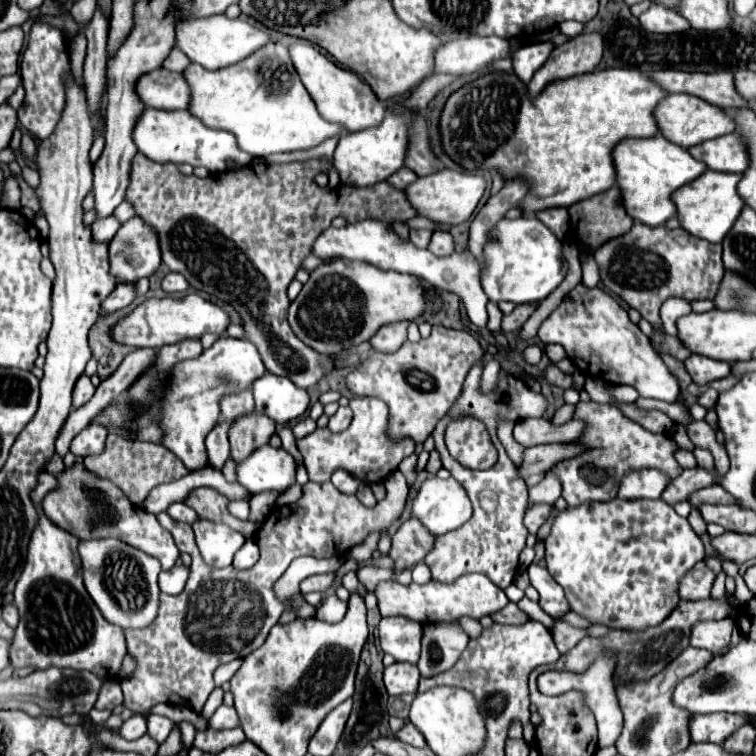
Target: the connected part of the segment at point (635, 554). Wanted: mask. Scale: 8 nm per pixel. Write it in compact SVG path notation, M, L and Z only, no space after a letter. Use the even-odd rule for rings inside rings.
M614 498L614 500L608 500L608 502L586 502L586 504L580 504L576 508L566 508L564 512L560 512L556 518L554 518L554 524L552 524L552 530L548 534L548 538L544 540L544 546L546 546L546 564L548 564L548 572L550 576L564 588L566 592L566 598L570 600L570 608L582 616L586 616L588 620L592 622L598 622L598 624L604 624L608 628L622 628L622 630L644 630L648 626L656 626L660 624L674 608L676 604L680 602L678 594L676 594L676 586L678 586L678 580L700 560L704 560L704 544L702 540L696 536L696 532L692 530L692 526L688 524L686 518L678 516L674 512L674 508L670 504L666 504L664 500L646 500L646 498L638 498L638 500L620 500L620 498Z

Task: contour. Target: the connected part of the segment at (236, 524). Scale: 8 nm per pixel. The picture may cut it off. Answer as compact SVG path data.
M196 488L194 492L188 494L188 498L184 502L190 508L194 508L200 518L228 524L234 530L242 532L242 536L246 536L246 538L252 538L256 528L258 528L254 522L242 522L236 516L232 516L230 510L228 510L230 500L224 494L220 494L218 490L214 490L214 488Z

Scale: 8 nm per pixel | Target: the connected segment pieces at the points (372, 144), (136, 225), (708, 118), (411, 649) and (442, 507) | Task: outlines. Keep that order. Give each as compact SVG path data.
M386 112L384 120L368 130L348 132L340 138L334 152L334 166L340 172L340 182L350 186L374 186L404 166L408 142L410 142L410 122L414 120L414 112L404 112L396 116Z
M136 216L120 226L108 244L108 254L110 274L118 284L122 284L122 280L126 280L126 284L136 284L138 280L152 276L160 266L156 234Z
M670 94L670 96L666 96L658 104L654 114L656 114L656 122L660 126L660 134L666 140L670 140L670 142L674 142L682 148L690 148L694 144L700 144L700 142L736 132L736 120L728 110L718 108L718 106L714 106L714 104L710 104L702 98L690 96L690 94Z
M392 616L380 620L380 646L386 654L394 656L398 662L418 664L422 626L414 620Z
M438 476L426 478L422 482L416 498L412 500L412 518L420 520L426 526L426 530L430 530L436 536L456 530L458 526L468 522L470 516L472 516L470 500L468 500L464 488L458 482L454 482L452 478L448 478L448 480L442 480Z

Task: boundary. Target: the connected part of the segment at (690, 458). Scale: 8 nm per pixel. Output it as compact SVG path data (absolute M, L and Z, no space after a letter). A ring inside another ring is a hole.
M678 448L676 454L674 454L674 458L676 458L676 462L678 462L680 466L684 466L684 468L692 468L692 466L696 466L696 458L694 458L694 454L692 454L690 450L682 450L682 448Z

